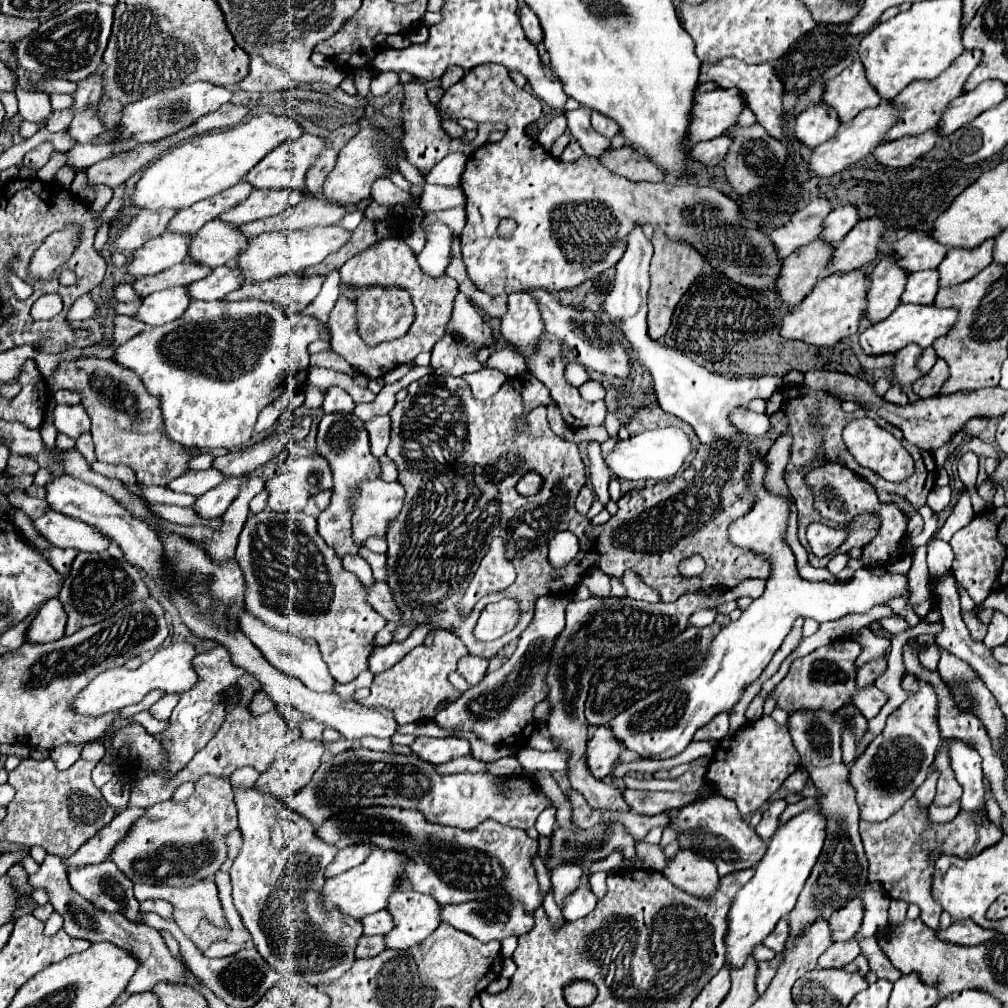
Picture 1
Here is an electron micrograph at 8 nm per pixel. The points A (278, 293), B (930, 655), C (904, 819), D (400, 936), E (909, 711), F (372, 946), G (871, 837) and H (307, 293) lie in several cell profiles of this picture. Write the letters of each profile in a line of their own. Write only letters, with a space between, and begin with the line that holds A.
A H
B
C G
D
E
F

